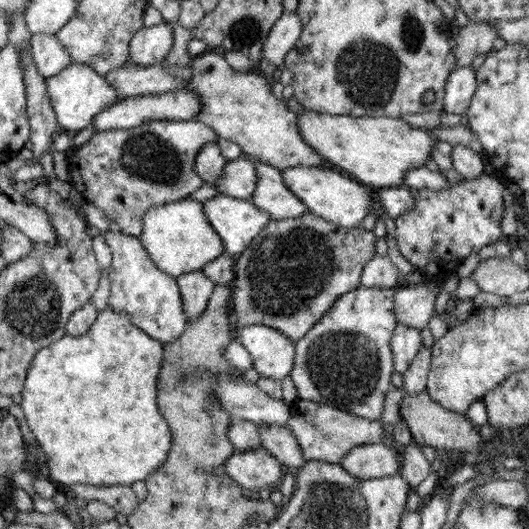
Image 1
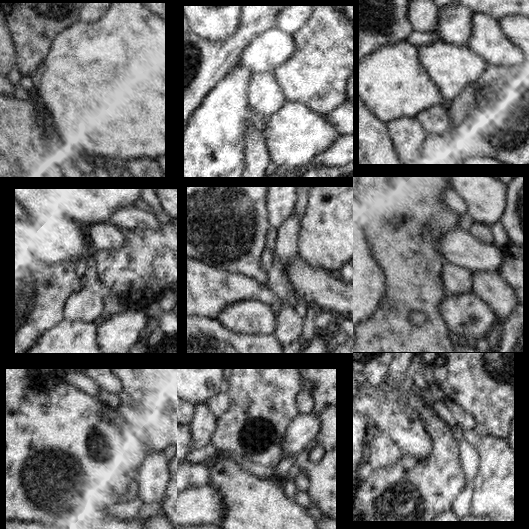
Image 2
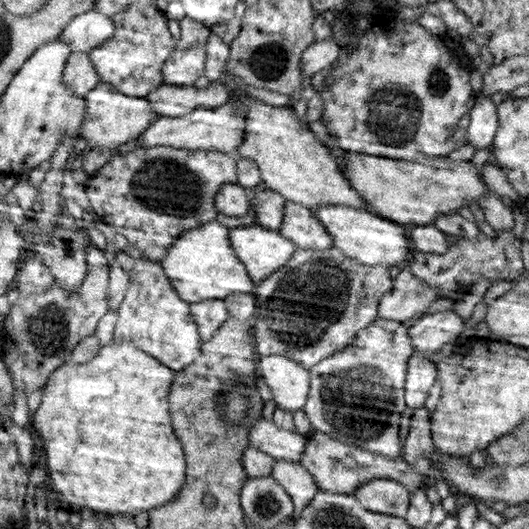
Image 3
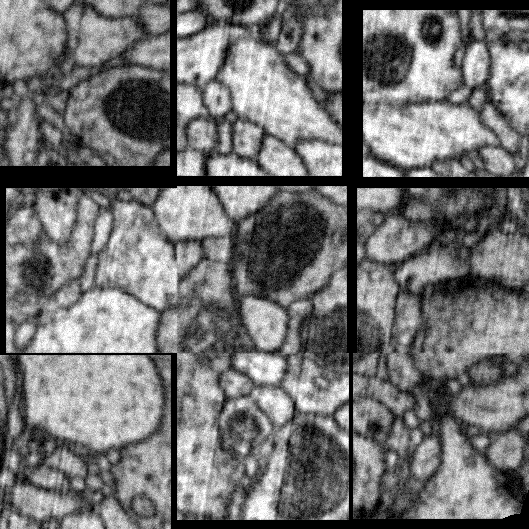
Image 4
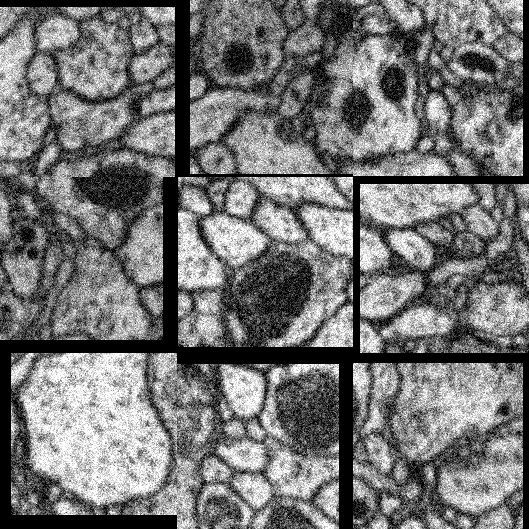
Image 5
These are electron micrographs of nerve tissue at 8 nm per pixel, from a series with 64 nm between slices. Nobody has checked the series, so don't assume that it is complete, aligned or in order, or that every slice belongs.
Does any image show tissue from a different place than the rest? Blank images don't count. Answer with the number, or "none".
none

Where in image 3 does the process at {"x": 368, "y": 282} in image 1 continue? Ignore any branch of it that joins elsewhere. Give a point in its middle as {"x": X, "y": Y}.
{"x": 410, "y": 298}

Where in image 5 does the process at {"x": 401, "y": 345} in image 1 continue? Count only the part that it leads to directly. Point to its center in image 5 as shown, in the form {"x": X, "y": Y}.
{"x": 387, "y": 380}

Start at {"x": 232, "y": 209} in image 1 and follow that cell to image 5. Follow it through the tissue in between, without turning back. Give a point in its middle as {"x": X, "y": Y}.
{"x": 238, "y": 241}

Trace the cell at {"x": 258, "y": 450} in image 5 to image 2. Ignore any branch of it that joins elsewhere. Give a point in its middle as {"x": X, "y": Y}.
{"x": 459, "y": 248}

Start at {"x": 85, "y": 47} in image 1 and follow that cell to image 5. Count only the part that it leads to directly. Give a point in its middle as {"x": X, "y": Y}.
{"x": 97, "y": 68}

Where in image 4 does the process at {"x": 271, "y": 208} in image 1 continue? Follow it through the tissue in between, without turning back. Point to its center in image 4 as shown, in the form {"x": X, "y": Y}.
{"x": 284, "y": 163}

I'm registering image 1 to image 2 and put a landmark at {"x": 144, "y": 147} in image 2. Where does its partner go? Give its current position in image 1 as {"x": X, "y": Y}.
{"x": 119, "y": 476}

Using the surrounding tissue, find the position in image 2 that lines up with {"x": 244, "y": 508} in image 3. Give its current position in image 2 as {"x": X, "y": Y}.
{"x": 451, "y": 323}

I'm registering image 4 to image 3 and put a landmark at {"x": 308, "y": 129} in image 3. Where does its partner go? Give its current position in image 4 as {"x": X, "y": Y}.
{"x": 276, "y": 60}

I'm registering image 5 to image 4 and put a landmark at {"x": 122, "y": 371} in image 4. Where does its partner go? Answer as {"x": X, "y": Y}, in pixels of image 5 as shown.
{"x": 121, "y": 423}

